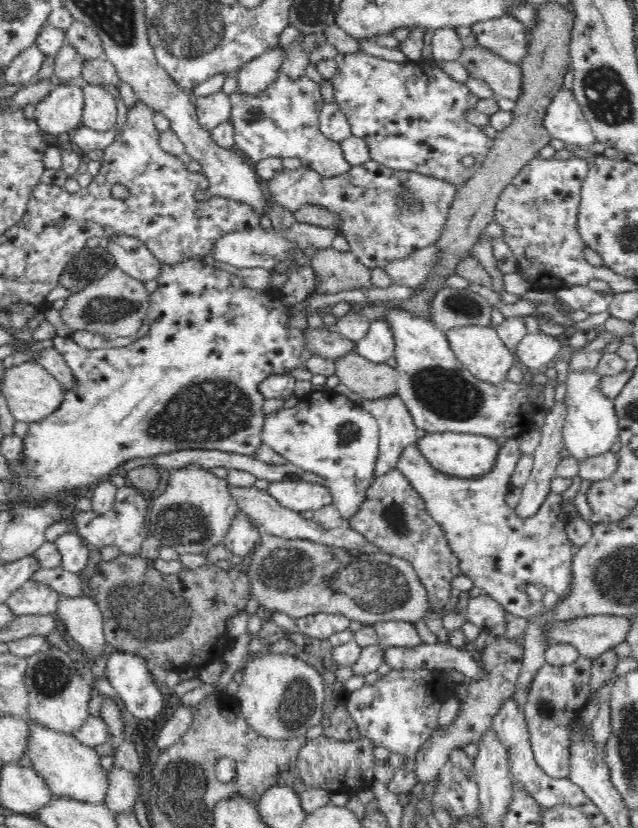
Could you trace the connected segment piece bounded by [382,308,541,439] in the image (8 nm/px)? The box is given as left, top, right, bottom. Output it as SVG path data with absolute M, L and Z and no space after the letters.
M394 308L392 312L386 312L382 318L384 318L384 321L388 321L388 325L390 325L390 329L392 329L394 334L394 341L396 342L395 358L397 361L397 367L395 369L397 370L397 394L402 399L402 402L405 402L406 408L408 408L410 415L412 415L416 429L426 431L427 433L454 432L481 434L482 436L488 436L494 439L500 438L500 436L506 436L508 439L516 438L522 433L535 429L534 416L541 412L541 410L536 407L536 404L534 404L535 398L539 394L535 392L535 386L532 381L522 381L516 384L515 382L506 380L506 382L500 382L500 384L492 384L490 382L482 382L480 380L472 379L470 378L470 372L457 360L455 353L450 349L450 344L445 332L439 329L432 321L426 320L422 316L417 316L408 310L401 310L401 308Z

